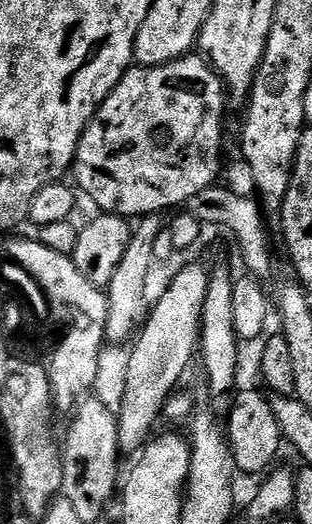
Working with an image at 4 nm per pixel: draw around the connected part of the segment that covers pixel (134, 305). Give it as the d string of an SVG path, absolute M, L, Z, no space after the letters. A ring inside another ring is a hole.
M156 213L153 215L142 216L140 223L134 226L131 234L131 241L127 246L124 257L121 259L121 265L113 275L113 280L106 288L107 293L107 315L106 315L106 333L104 338L113 345L121 345L128 342L136 332L137 326L142 322L144 315L149 309L149 300L147 297L146 279L148 269L154 262L155 254L153 248L157 237L165 229L164 216Z

